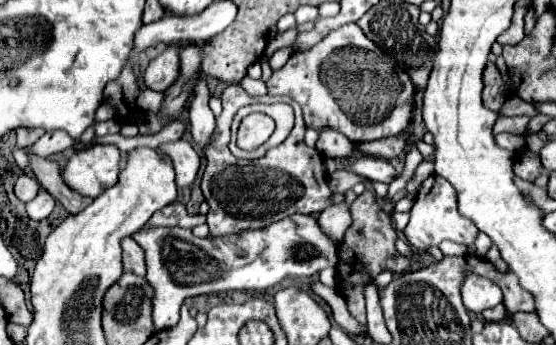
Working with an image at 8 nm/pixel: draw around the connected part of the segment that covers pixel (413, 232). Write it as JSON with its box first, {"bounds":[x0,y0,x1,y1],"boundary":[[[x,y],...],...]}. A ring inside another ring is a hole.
{"bounds":[403,174,479,252],"boundary":[[[431,174],[423,180],[409,216],[411,218],[403,234],[409,246],[417,252],[427,252],[433,246],[439,246],[443,240],[453,240],[453,242],[471,246],[479,234],[477,226],[457,212],[457,194],[453,192],[453,186],[447,180],[441,180],[441,176],[437,174]]]}

